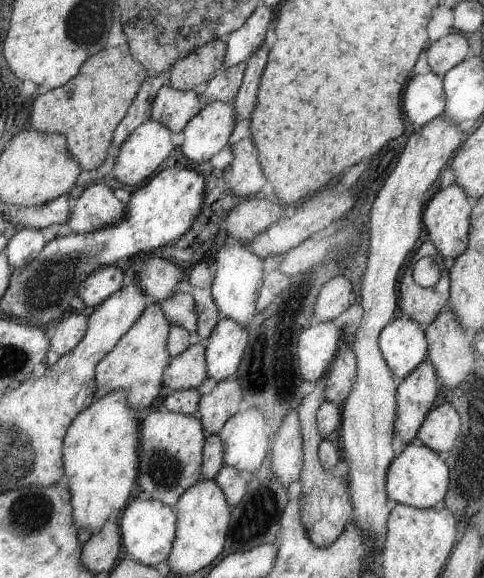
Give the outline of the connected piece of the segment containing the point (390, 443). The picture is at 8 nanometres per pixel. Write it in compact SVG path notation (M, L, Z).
M437 117L419 133L407 140L395 170L385 180L379 196L373 204L366 232L366 250L369 254L367 269L362 276L361 301L364 314L357 329L353 350L358 358L358 373L349 396L341 405L342 419L336 440L341 446L342 458L349 465L350 489L353 490L353 506L356 514L353 523L359 525L374 540L378 555L387 536L388 518L396 502L389 500L387 474L389 466L409 444L398 437L396 418L398 389L393 380L391 367L379 350L381 332L395 316L397 310L397 278L399 268L407 260L409 252L417 248L417 240L423 232L425 196L439 178L439 172L451 164L455 152L465 140L463 132L447 117Z

